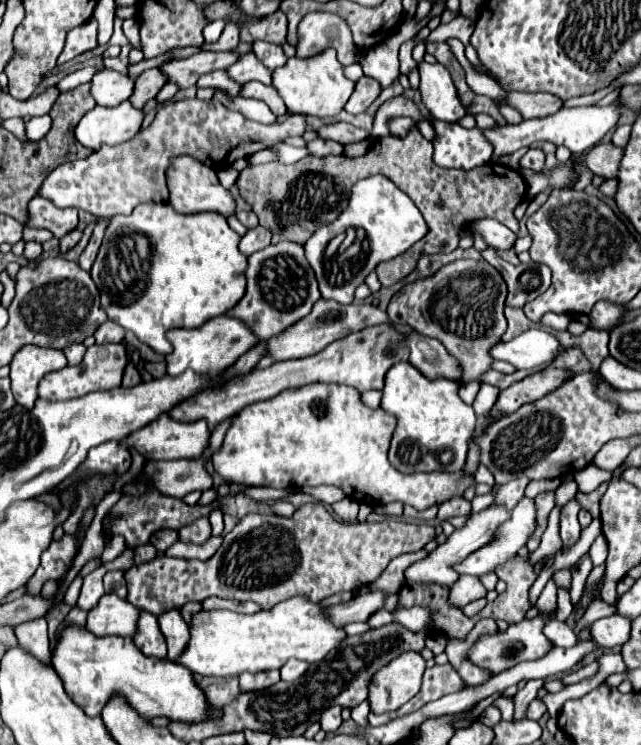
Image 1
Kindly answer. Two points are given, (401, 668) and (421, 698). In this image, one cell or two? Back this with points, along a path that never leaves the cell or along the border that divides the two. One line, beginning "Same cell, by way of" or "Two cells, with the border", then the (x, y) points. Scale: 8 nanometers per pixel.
Two cells, with the border (371, 713), (374, 715), (388, 715), (399, 711), (399, 708), (402, 708), (413, 696), (419, 693), (426, 668)

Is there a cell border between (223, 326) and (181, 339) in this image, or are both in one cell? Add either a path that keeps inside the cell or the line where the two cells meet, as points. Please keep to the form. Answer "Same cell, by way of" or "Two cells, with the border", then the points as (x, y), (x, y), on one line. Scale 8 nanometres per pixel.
Same cell, by way of (184, 334)

